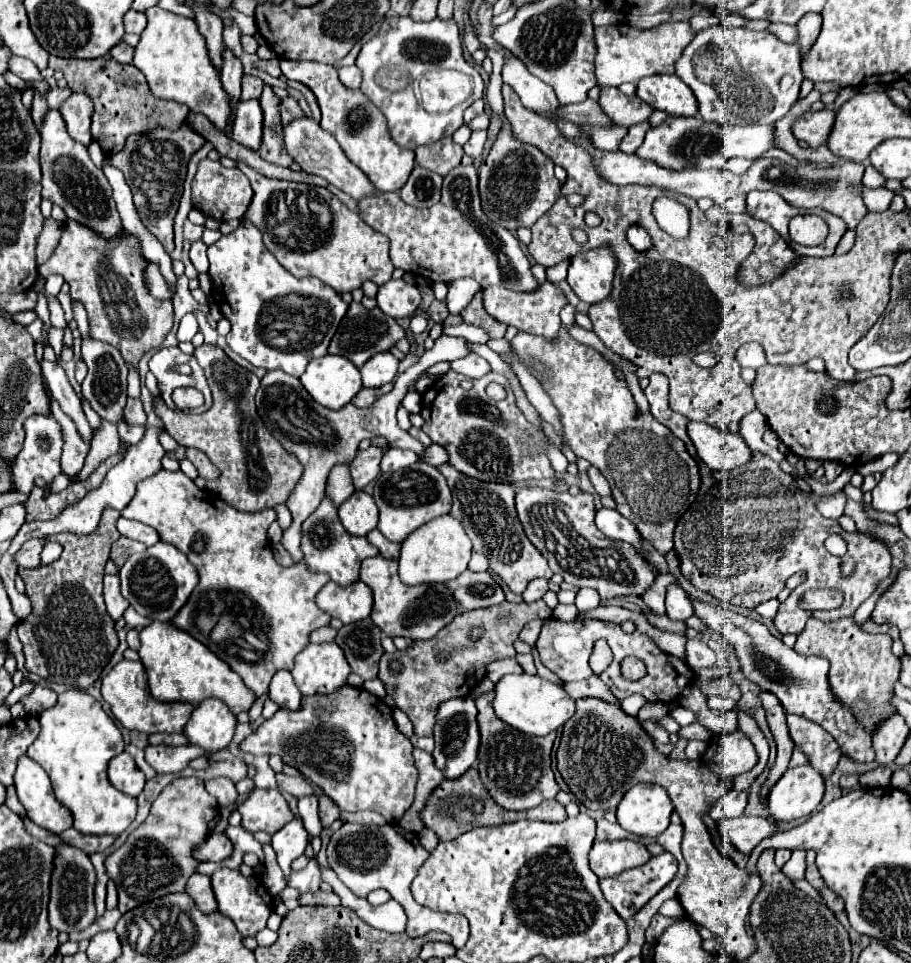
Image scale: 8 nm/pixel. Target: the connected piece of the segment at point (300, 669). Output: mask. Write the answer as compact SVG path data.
M336 642L308 644L296 654L292 676L304 696L330 694L346 684L350 676L350 664Z

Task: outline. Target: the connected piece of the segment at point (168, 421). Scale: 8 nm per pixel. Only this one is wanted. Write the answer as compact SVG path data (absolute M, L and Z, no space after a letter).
M216 344L198 346L194 356L206 370L206 378L214 394L214 406L200 416L192 416L170 410L158 396L152 398L154 414L164 422L164 430L178 444L204 452L212 464L218 466L220 476L204 482L204 488L218 494L218 498L222 498L226 504L240 512L258 512L284 504L304 470L302 464L270 434L256 412L254 394L260 386L258 376L232 362Z

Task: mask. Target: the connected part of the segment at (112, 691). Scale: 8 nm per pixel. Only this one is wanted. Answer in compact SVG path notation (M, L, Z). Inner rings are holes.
M122 660L118 662L108 676L102 680L102 698L110 704L110 710L114 718L128 730L138 730L146 734L154 732L182 732L194 706L188 702L158 702L150 696L148 684L146 684L146 672L142 662L132 662L132 660Z

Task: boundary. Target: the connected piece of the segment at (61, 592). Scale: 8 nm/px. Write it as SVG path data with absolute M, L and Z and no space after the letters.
M114 508L102 510L98 530L88 536L70 532L49 535L47 541L60 542L64 552L58 560L32 570L18 568L26 584L26 594L32 602L32 614L18 622L16 630L24 646L26 670L56 684L68 684L80 690L90 688L118 648L114 620L104 608L102 576L104 564L110 558L110 546L120 538L116 520L120 512Z

